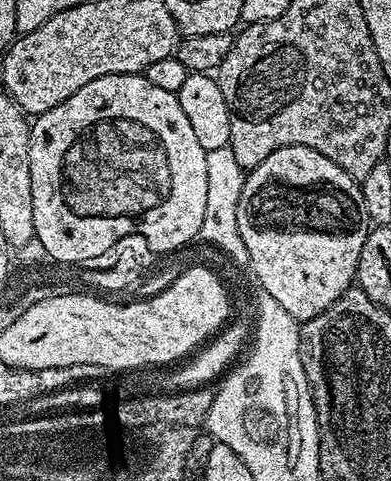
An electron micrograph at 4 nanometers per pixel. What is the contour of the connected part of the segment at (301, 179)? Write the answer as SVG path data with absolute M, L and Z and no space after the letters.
M309 146L273 150L273 154L250 169L246 177L241 202L237 202L237 230L241 230L241 242L245 242L251 259L250 271L255 271L258 287L273 294L277 303L289 310L295 320L312 320L333 306L333 302L356 283L357 258L361 258L361 246L365 246L365 238L373 227L365 210L365 198L361 198L360 181Z

